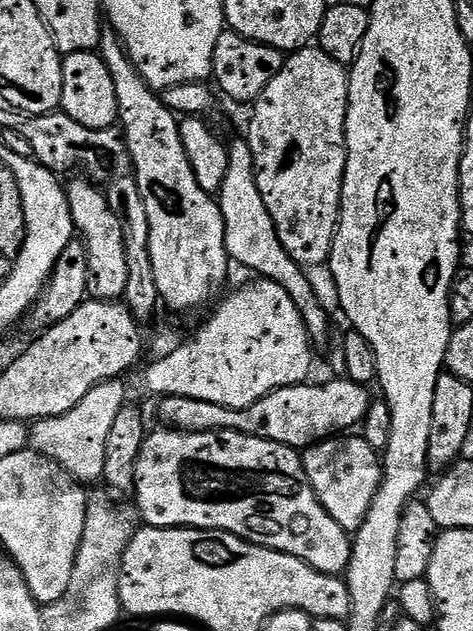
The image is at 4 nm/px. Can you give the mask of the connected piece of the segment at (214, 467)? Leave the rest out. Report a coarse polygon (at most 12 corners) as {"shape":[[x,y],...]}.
{"shape":[[233,430],[151,431],[133,499],[329,576],[351,533],[302,457]]}

